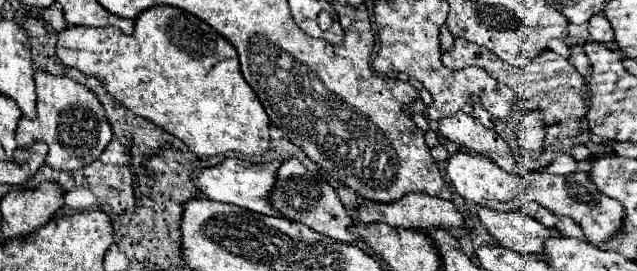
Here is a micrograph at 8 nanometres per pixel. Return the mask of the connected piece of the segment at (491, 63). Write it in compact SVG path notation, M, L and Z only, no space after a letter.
M456 38L454 50L442 54L444 66L448 66L452 70L458 70L458 68L464 68L464 66L480 66L480 68L488 70L488 74L492 74L496 80L500 80L500 84L510 86L522 100L532 100L542 110L544 124L546 124L546 138L544 138L544 152L536 160L522 160L520 158L516 142L516 122L495 120L494 130L502 136L511 152L514 152L514 156L518 160L518 166L522 166L522 168L514 170L518 174L538 169L540 169L538 171L542 171L550 163L556 150L562 150L562 152L567 152L568 154L568 150L574 144L586 144L588 142L588 132L582 132L580 126L578 126L582 116L588 112L588 104L582 98L588 92L588 86L586 86L588 82L586 82L584 76L578 74L578 70L568 60L560 57L555 52L546 50L538 58L534 59L533 62L530 62L528 66L514 68L508 62L502 62L500 58L496 58L488 48L478 46L474 42L468 42L464 38L460 38L460 40Z

